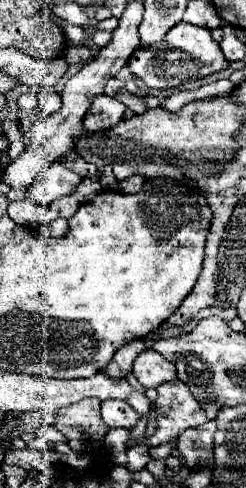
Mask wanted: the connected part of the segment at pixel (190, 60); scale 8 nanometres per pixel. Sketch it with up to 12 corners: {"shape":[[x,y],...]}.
{"shape":[[180,21],[128,67],[146,87],[200,79],[228,61],[206,27]]}

